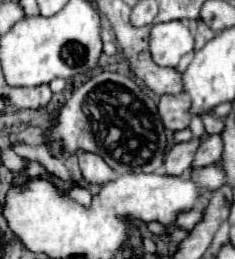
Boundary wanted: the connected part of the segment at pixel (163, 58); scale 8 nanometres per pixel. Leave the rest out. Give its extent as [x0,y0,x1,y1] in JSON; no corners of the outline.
[150,21,194,67]

